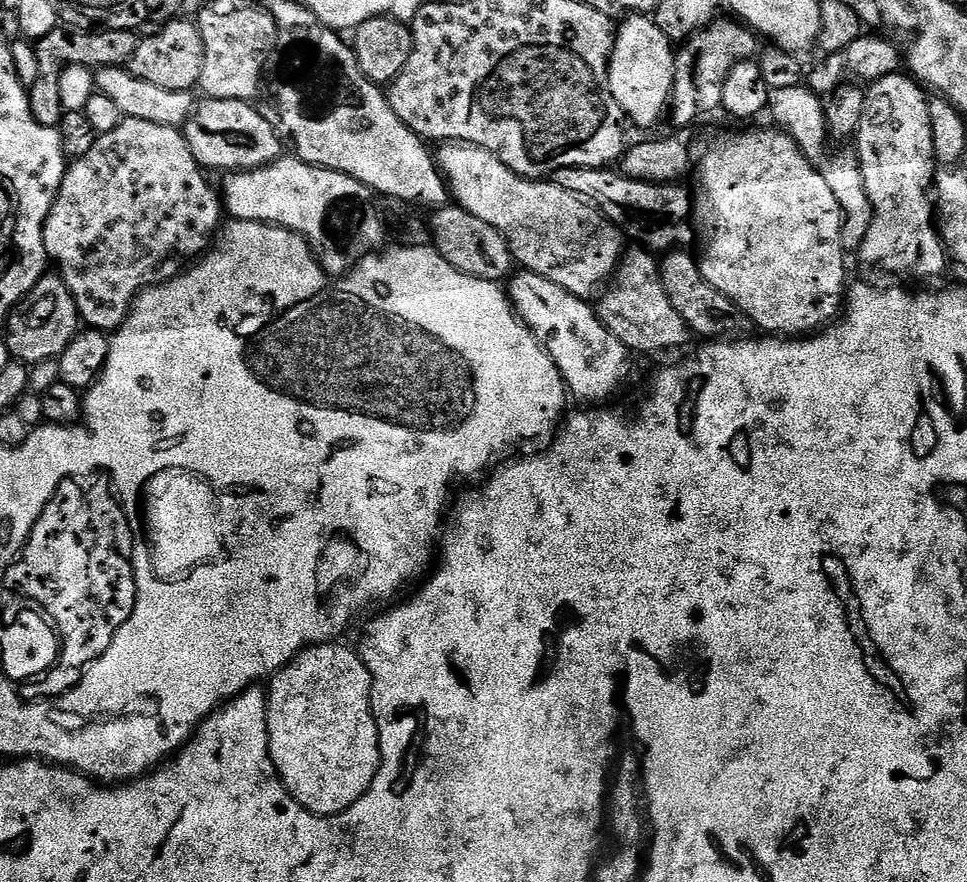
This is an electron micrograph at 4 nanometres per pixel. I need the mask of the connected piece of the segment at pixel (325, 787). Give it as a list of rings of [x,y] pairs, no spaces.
[[[333,642],[330,644],[309,645],[299,655],[295,657],[282,671],[276,673],[268,684],[267,689],[267,736],[268,753],[271,756],[271,762],[275,767],[277,776],[284,784],[288,794],[292,796],[308,812],[316,816],[336,816],[344,812],[351,805],[369,791],[372,782],[380,769],[380,735],[378,734],[377,722],[373,716],[372,708],[372,675],[365,666],[365,662],[359,656],[359,653],[352,649],[342,646],[343,644]]]

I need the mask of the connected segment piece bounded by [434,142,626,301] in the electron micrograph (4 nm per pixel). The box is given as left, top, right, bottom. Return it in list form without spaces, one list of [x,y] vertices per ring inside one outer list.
[[[444,142],[439,148],[440,153],[437,151],[434,159],[448,185],[451,199],[459,207],[474,214],[474,218],[482,218],[482,222],[494,226],[494,230],[506,238],[513,261],[523,271],[548,278],[554,282],[554,286],[562,286],[562,290],[574,294],[579,300],[591,301],[605,291],[606,285],[615,277],[626,251],[626,240],[619,228],[613,227],[591,204],[580,200],[576,194],[568,193],[551,182],[527,180],[525,176],[518,176],[497,156],[478,146]]]

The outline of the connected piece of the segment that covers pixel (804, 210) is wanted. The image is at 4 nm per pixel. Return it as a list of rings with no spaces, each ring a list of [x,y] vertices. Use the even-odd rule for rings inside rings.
[[[771,130],[772,132],[736,132],[725,140],[720,140],[704,157],[699,157],[696,172],[696,190],[694,189],[694,212],[704,223],[708,231],[708,237],[704,240],[704,253],[699,253],[698,263],[702,270],[702,278],[714,286],[738,309],[745,317],[748,316],[761,328],[761,333],[771,334],[776,338],[803,338],[809,334],[815,334],[831,325],[841,315],[842,301],[846,296],[846,284],[844,288],[844,259],[846,253],[842,242],[844,224],[844,210],[834,198],[826,178],[804,156],[785,131]]]

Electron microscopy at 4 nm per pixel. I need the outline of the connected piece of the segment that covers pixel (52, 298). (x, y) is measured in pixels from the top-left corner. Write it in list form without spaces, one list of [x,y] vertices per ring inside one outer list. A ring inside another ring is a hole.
[[[45,274],[27,296],[8,315],[6,343],[13,361],[34,365],[43,360],[55,360],[76,337],[82,321],[74,298],[59,275]]]

